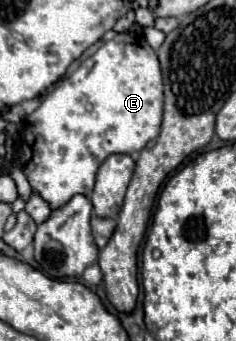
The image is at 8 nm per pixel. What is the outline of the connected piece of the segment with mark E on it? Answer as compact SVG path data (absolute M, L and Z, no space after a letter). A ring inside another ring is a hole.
M129 32L115 34L115 38L105 42L93 56L81 60L77 64L77 68L51 94L47 94L47 98L41 102L41 106L27 118L27 126L23 130L23 140L17 146L17 148L21 148L19 150L19 164L23 166L23 172L27 174L33 192L39 192L51 204L51 210L57 210L63 204L67 204L71 200L71 196L75 196L75 194L89 196L93 192L97 168L107 156L111 156L111 154L135 154L135 152L143 150L147 146L147 142L157 138L159 130L161 130L161 116L163 116L163 76L161 76L161 68L159 68L159 60L157 60L155 50L147 44L147 40L141 34L129 34Z

